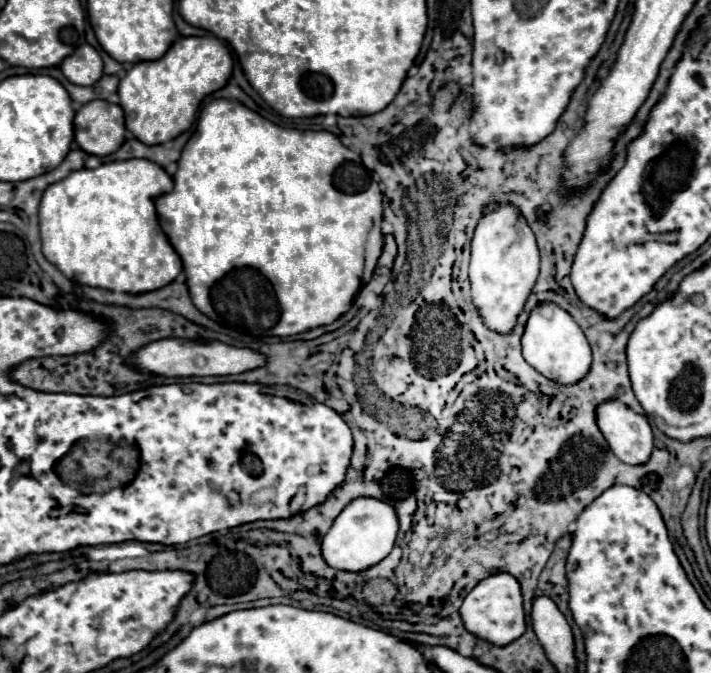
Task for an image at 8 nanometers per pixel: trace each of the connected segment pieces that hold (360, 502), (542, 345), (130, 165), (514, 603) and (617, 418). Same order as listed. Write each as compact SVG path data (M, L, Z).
M357 497L353 503L349 503L333 521L329 533L323 537L323 559L327 565L343 571L363 571L381 559L385 559L395 543L399 531L399 519L397 509L381 499L369 499L369 497Z
M539 303L531 309L521 337L521 349L529 365L533 365L547 379L559 383L577 383L585 377L591 365L591 347L581 327L565 309L557 307L557 303Z
M149 159L111 161L97 169L69 173L45 189L39 205L39 229L47 261L57 265L67 279L91 287L123 293L145 293L165 287L183 271L181 257L173 251L169 239L165 239L155 211L155 201L169 191L173 191L173 179L161 165Z
M495 573L487 579L479 581L477 587L465 597L461 605L461 617L465 627L493 643L493 645L507 645L525 633L525 611L523 611L523 597L519 581L509 573Z
M619 399L597 405L597 427L611 451L629 465L641 465L653 451L653 433L647 419Z

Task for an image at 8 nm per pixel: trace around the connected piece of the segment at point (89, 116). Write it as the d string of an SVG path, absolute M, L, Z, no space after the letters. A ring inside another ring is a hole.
M101 99L85 103L77 111L73 125L77 145L89 155L111 155L121 147L125 139L123 109Z

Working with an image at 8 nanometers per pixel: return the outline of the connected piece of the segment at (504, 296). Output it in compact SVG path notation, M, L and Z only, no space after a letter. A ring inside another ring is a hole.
M511 203L489 205L479 219L471 243L471 295L485 325L497 333L509 333L521 313L539 275L537 239L525 217Z

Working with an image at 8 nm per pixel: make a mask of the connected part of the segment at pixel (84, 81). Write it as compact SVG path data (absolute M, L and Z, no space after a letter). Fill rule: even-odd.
M83 43L81 47L77 47L77 51L73 55L69 55L69 57L63 59L61 71L75 85L95 85L103 77L103 61L101 61L99 53L89 43Z

